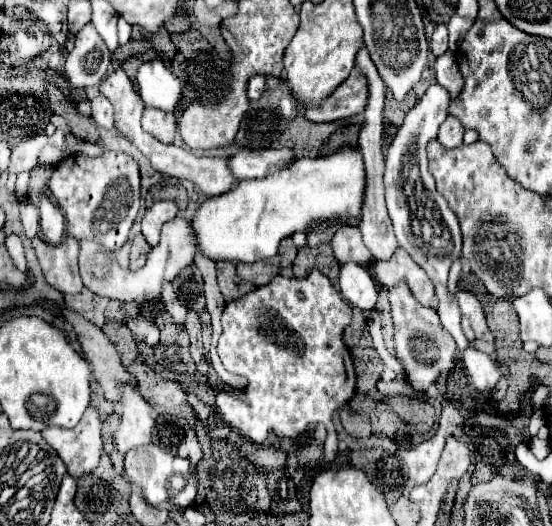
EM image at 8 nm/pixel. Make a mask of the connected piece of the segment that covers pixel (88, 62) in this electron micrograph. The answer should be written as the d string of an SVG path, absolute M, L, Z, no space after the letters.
M85 25L75 37L75 49L69 53L65 73L73 87L97 85L109 67L109 49L95 27Z

